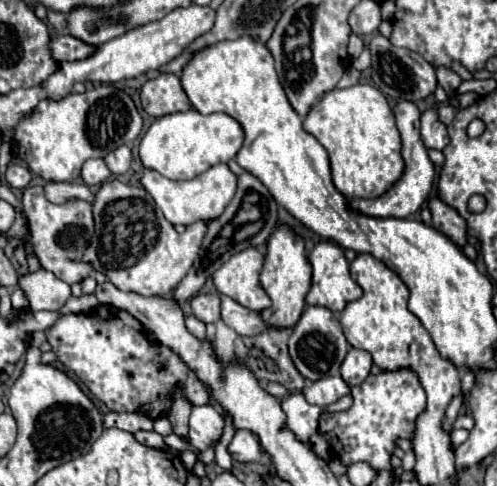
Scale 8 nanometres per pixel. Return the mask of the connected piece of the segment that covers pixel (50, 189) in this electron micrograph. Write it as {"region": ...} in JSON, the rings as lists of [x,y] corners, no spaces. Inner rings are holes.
{"region":[[[48,181],[44,185],[44,195],[46,199],[50,199],[50,203],[66,203],[70,199],[84,199],[84,201],[94,201],[92,191],[86,185],[78,185],[78,183],[54,183]]]}

